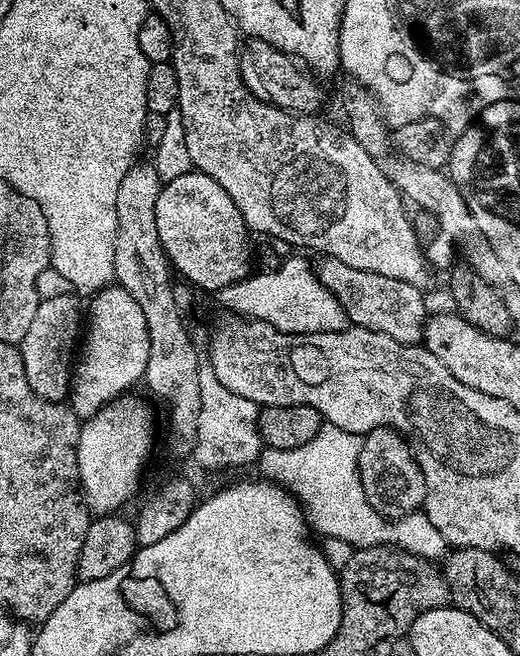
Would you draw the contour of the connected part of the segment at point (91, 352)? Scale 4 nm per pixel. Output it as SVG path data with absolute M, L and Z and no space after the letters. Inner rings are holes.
M109 286L91 297L86 308L86 331L82 336L82 347L78 352L78 359L71 369L71 389L66 397L67 403L75 416L86 421L94 414L98 414L107 404L112 403L119 396L131 393L137 383L143 381L146 362L150 358L150 334L146 330L146 318L134 297L119 286Z

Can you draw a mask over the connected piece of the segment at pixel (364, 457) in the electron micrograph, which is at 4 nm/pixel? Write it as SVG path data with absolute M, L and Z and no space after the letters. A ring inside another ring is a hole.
M375 428L363 437L362 450L358 454L358 474L368 502L378 514L399 518L423 505L426 478L422 478L422 470L408 441L392 428Z

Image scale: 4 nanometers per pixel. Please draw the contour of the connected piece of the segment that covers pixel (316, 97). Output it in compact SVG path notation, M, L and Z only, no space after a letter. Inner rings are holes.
M251 38L243 41L240 54L240 73L245 86L259 100L273 104L275 108L283 108L297 114L316 114L321 111L320 103L324 100L324 92L320 89L321 81L297 56L291 56L278 50L270 42Z

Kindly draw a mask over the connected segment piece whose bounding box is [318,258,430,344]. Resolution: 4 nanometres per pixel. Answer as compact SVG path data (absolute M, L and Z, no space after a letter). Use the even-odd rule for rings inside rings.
M331 258L321 259L318 275L322 286L334 294L355 327L374 330L394 338L394 342L403 344L420 344L424 339L424 324L430 309L424 301L425 293L410 286L410 282L398 282L398 278L386 278L386 274L370 274L370 270L354 270Z

